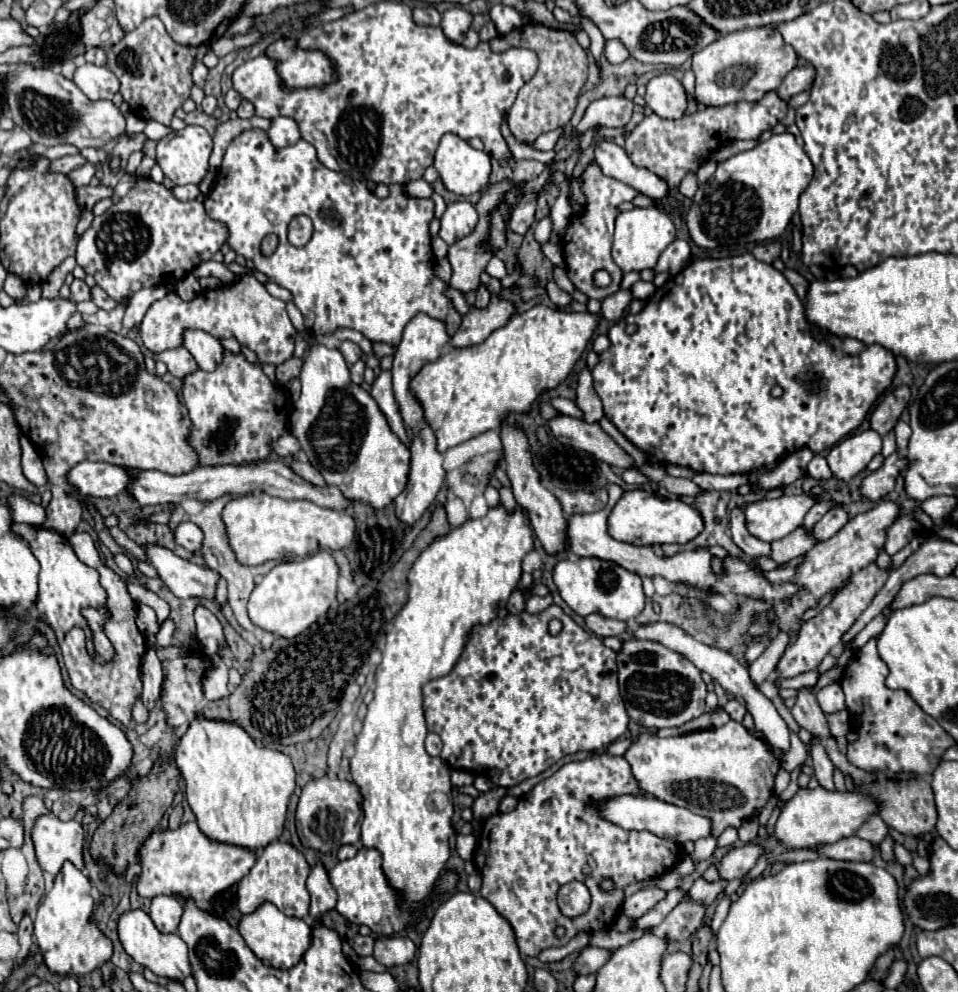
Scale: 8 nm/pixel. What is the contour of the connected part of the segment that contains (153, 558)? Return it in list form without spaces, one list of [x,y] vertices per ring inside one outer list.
[[[142,545],[146,561],[158,571],[160,579],[170,587],[176,597],[208,597],[214,599],[218,573],[198,567],[186,559],[176,557],[170,549],[160,545]]]

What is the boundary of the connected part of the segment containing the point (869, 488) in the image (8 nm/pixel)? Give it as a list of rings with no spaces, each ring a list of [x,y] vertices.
[[[896,453],[890,455],[884,465],[878,471],[868,473],[862,483],[860,483],[860,495],[868,501],[880,501],[882,497],[886,497],[894,485],[896,485],[896,477],[908,467],[908,461],[904,457],[898,457]]]

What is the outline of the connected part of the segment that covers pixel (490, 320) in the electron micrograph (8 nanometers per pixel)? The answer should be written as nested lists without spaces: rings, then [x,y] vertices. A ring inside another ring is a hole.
[[[492,297],[490,303],[482,309],[472,307],[468,315],[464,315],[464,321],[458,329],[458,333],[452,337],[454,347],[470,347],[482,343],[492,331],[504,327],[508,319],[516,313],[516,305],[506,299]]]

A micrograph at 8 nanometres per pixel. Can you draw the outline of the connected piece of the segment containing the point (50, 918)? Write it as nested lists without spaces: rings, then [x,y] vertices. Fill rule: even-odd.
[[[64,863],[54,879],[52,889],[38,905],[34,919],[34,935],[44,955],[44,961],[52,973],[58,975],[84,975],[104,965],[112,957],[110,939],[90,921],[94,911],[94,899],[90,895],[90,881],[72,863]]]

